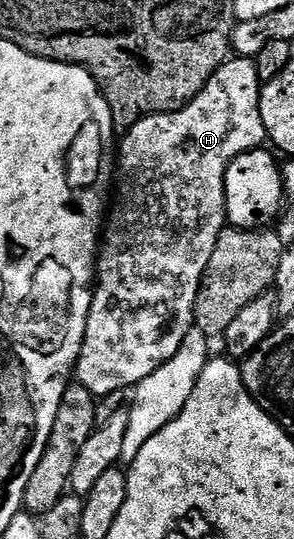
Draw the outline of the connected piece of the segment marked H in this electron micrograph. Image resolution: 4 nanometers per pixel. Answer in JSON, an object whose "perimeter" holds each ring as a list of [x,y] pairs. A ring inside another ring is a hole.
{"perimeter":[[[229,58],[216,70],[213,78],[209,78],[209,82],[203,87],[201,94],[197,94],[197,98],[193,98],[193,102],[189,102],[176,112],[162,112],[156,116],[141,118],[141,122],[126,129],[118,141],[117,191],[114,193],[113,203],[110,205],[109,215],[106,217],[105,227],[101,233],[101,243],[97,253],[97,279],[93,285],[85,338],[74,371],[78,383],[85,385],[96,398],[102,398],[121,390],[134,389],[136,384],[149,378],[149,374],[153,374],[153,370],[157,370],[165,362],[169,362],[169,358],[173,358],[173,354],[177,354],[181,342],[185,342],[185,334],[189,334],[189,330],[195,323],[195,303],[199,287],[205,270],[209,266],[209,258],[213,258],[213,246],[217,246],[217,238],[223,233],[224,227],[228,223],[225,174],[238,156],[253,151],[267,140],[267,131],[261,122],[261,110],[259,109],[261,79],[259,80],[259,68],[255,64],[258,63],[251,58]]]}

